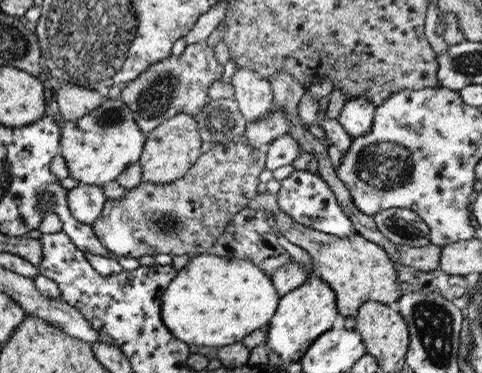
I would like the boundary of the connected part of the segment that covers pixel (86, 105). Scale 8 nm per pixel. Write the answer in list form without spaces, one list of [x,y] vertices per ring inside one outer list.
[[[57,80],[52,89],[52,99],[56,101],[57,110],[65,122],[85,116],[104,101],[95,88],[87,89]]]

